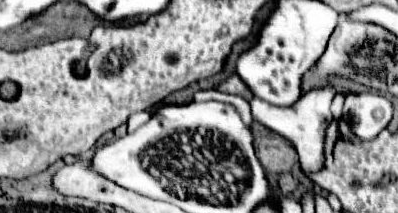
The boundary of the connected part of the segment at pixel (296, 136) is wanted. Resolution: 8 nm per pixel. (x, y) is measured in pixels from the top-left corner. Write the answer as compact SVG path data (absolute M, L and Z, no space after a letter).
M330 85L312 89L306 95L302 95L292 107L276 107L276 105L270 105L270 103L258 99L258 97L254 97L249 103L254 121L266 125L268 129L272 129L278 135L282 135L284 139L288 139L294 145L296 153L300 155L302 171L314 173L314 171L322 169L322 163L324 163L324 137L326 137L326 127L332 121L330 101L336 93L346 93L346 89L330 87Z

